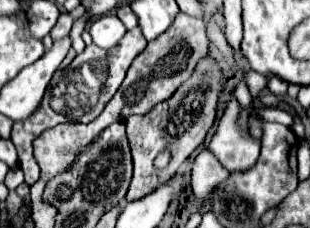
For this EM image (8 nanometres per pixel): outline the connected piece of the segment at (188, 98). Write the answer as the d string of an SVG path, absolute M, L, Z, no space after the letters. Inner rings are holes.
M206 54L206 58L202 58L202 62L198 62L198 66L194 68L194 74L172 94L170 100L154 106L154 110L150 110L144 116L130 116L126 120L128 142L134 158L134 178L130 182L126 200L136 200L150 194L158 184L166 182L176 174L180 164L204 142L206 132L216 120L222 92L224 92L224 80L220 64L212 58L212 54ZM164 148L172 152L172 160L164 170L158 170L154 168L154 158Z

